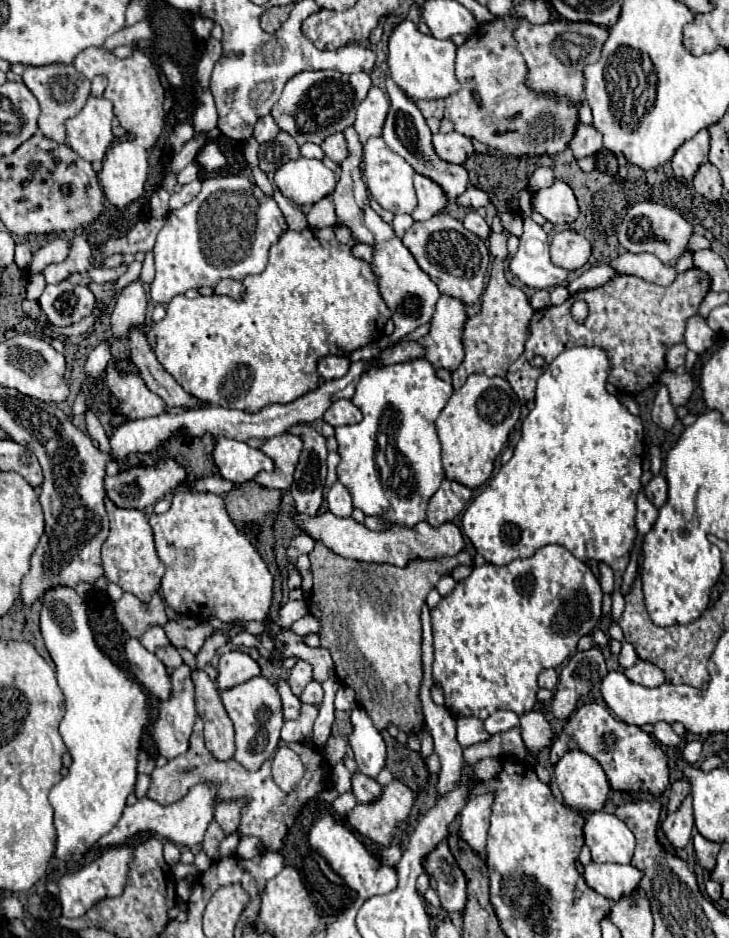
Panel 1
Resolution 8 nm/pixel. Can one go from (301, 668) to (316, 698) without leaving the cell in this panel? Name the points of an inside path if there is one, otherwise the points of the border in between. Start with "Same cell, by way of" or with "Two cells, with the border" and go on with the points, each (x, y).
Two cells, with the border (300, 698), (300, 695), (302, 695), (302, 693), (304, 692), (306, 685), (308, 685), (308, 683), (311, 683), (314, 679)

